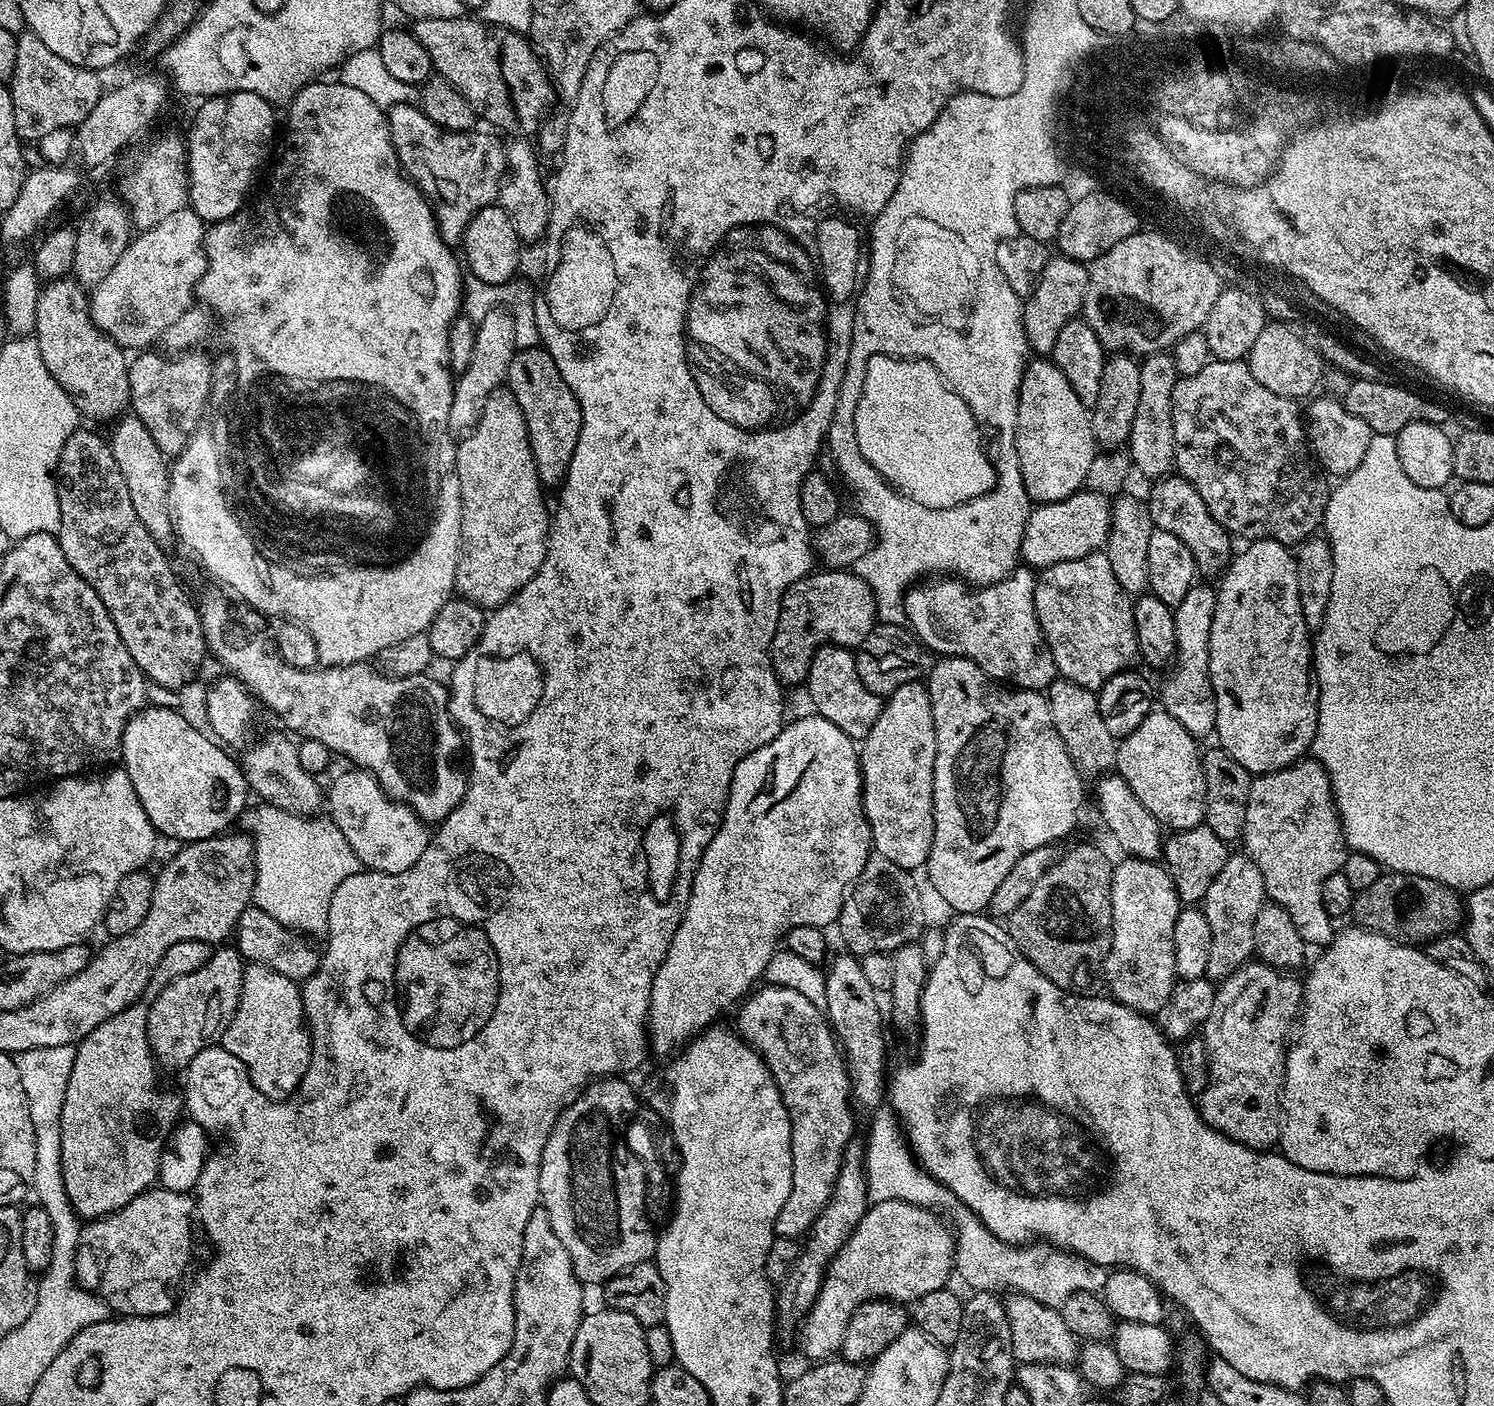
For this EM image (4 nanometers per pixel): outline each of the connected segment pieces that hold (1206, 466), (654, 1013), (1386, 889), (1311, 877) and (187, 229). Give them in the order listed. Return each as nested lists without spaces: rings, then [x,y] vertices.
[[[1214,358],[1203,370],[1198,370],[1198,374],[1180,376],[1177,379],[1172,395],[1175,471],[1192,483],[1194,490],[1198,490],[1202,502],[1206,502],[1206,510],[1210,510],[1212,517],[1233,537],[1245,536],[1245,541],[1248,542],[1273,540],[1279,544],[1299,546],[1317,531],[1315,528],[1319,529],[1324,523],[1330,484],[1327,484],[1329,481],[1326,479],[1325,473],[1318,467],[1310,451],[1306,435],[1306,420],[1302,415],[1302,408],[1296,404],[1299,403],[1291,396],[1279,396],[1274,394],[1274,390],[1266,390],[1266,386],[1262,386],[1262,382],[1258,382],[1258,378],[1254,378],[1254,374],[1250,374],[1244,360],[1217,360]]]
[[[819,718],[812,720],[796,720],[781,728],[780,734],[775,736],[766,746],[756,752],[746,754],[734,766],[732,771],[732,785],[728,791],[728,801],[724,807],[724,817],[720,819],[720,828],[714,834],[708,848],[702,854],[698,870],[692,879],[692,889],[688,905],[684,911],[684,921],[678,926],[676,936],[670,942],[666,958],[660,963],[660,969],[654,974],[652,983],[652,1002],[648,1013],[650,1033],[646,1044],[656,1056],[671,1057],[678,1046],[692,1039],[693,1036],[704,1031],[705,1028],[717,1023],[716,1016],[724,1012],[732,1004],[732,1000],[740,1002],[749,995],[748,984],[755,985],[757,978],[763,977],[764,968],[771,960],[774,946],[783,941],[788,931],[794,926],[814,926],[827,929],[828,923],[835,925],[840,919],[840,911],[844,909],[846,893],[851,889],[854,881],[860,876],[861,870],[866,866],[870,855],[870,837],[868,834],[868,819],[863,812],[864,783],[860,777],[860,754],[854,750],[854,741],[844,736],[842,730],[834,726],[834,722],[826,722]]]
[[[1388,872],[1374,886],[1357,892],[1350,916],[1359,927],[1370,932],[1380,932],[1397,942],[1424,946],[1429,940],[1455,933],[1466,919],[1466,904],[1455,888],[1447,888],[1430,878]]]
[[[1305,758],[1296,761],[1288,768],[1283,768],[1277,772],[1262,772],[1253,779],[1250,786],[1250,798],[1246,802],[1246,826],[1244,827],[1244,835],[1242,837],[1243,851],[1252,859],[1254,866],[1258,866],[1258,870],[1262,874],[1262,882],[1264,883],[1264,895],[1271,903],[1282,906],[1282,910],[1286,910],[1286,914],[1290,914],[1290,918],[1294,918],[1294,926],[1298,930],[1298,934],[1302,937],[1305,945],[1320,944],[1319,946],[1327,946],[1331,942],[1334,935],[1333,917],[1329,916],[1326,906],[1322,902],[1322,882],[1326,882],[1326,878],[1330,878],[1330,874],[1341,871],[1344,867],[1344,860],[1348,857],[1349,847],[1346,843],[1344,828],[1340,825],[1340,813],[1336,811],[1336,800],[1332,797],[1332,783],[1326,774],[1326,770],[1314,758]]]
[[[187,207],[170,214],[170,218],[158,222],[158,226],[145,228],[133,235],[126,250],[122,250],[122,258],[118,258],[118,263],[110,269],[110,274],[106,274],[106,278],[91,289],[92,321],[125,350],[144,350],[159,341],[162,332],[194,304],[200,279],[208,269],[208,259],[204,253],[205,231],[205,221],[200,220],[191,207]]]

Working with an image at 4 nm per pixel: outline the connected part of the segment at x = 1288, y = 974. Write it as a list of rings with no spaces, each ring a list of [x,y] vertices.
[[[1263,962],[1243,964],[1234,974],[1219,981],[1210,1018],[1202,1026],[1208,1052],[1208,1087],[1198,1096],[1200,1117],[1214,1130],[1247,1148],[1268,1150],[1280,1138],[1284,1064],[1290,1047],[1288,1035],[1291,1032],[1293,1035],[1294,1021],[1302,1011],[1304,999],[1303,983],[1292,976],[1295,975],[1291,971],[1271,968]]]

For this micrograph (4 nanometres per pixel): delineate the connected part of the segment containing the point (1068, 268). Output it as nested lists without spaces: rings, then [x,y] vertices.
[[[1053,255],[1046,270],[1042,270],[1042,278],[1038,278],[1034,290],[1024,300],[1024,329],[1033,353],[1052,353],[1062,326],[1081,315],[1087,293],[1088,264],[1072,260],[1069,256]]]

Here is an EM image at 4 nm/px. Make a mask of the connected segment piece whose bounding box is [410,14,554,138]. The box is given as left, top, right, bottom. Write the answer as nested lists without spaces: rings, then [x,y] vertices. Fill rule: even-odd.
[[[471,15],[418,20],[411,25],[410,31],[426,48],[426,54],[430,54],[435,75],[446,78],[450,86],[457,88],[483,123],[485,120],[486,123],[493,124],[488,125],[493,129],[501,128],[502,131],[509,132],[507,135],[512,138],[528,138],[539,133],[540,125],[549,115],[548,107],[554,101],[552,80],[548,77],[548,69],[544,67],[543,60],[537,56],[527,35],[512,32],[509,28],[489,26],[483,19],[471,20],[468,16]]]

